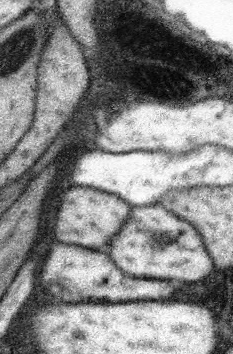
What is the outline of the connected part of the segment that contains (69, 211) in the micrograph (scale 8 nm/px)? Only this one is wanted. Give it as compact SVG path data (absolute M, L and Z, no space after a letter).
M71 186L65 190L55 212L52 239L59 243L71 243L92 250L106 250L107 243L117 235L119 227L127 221L131 206L120 197L97 189Z

